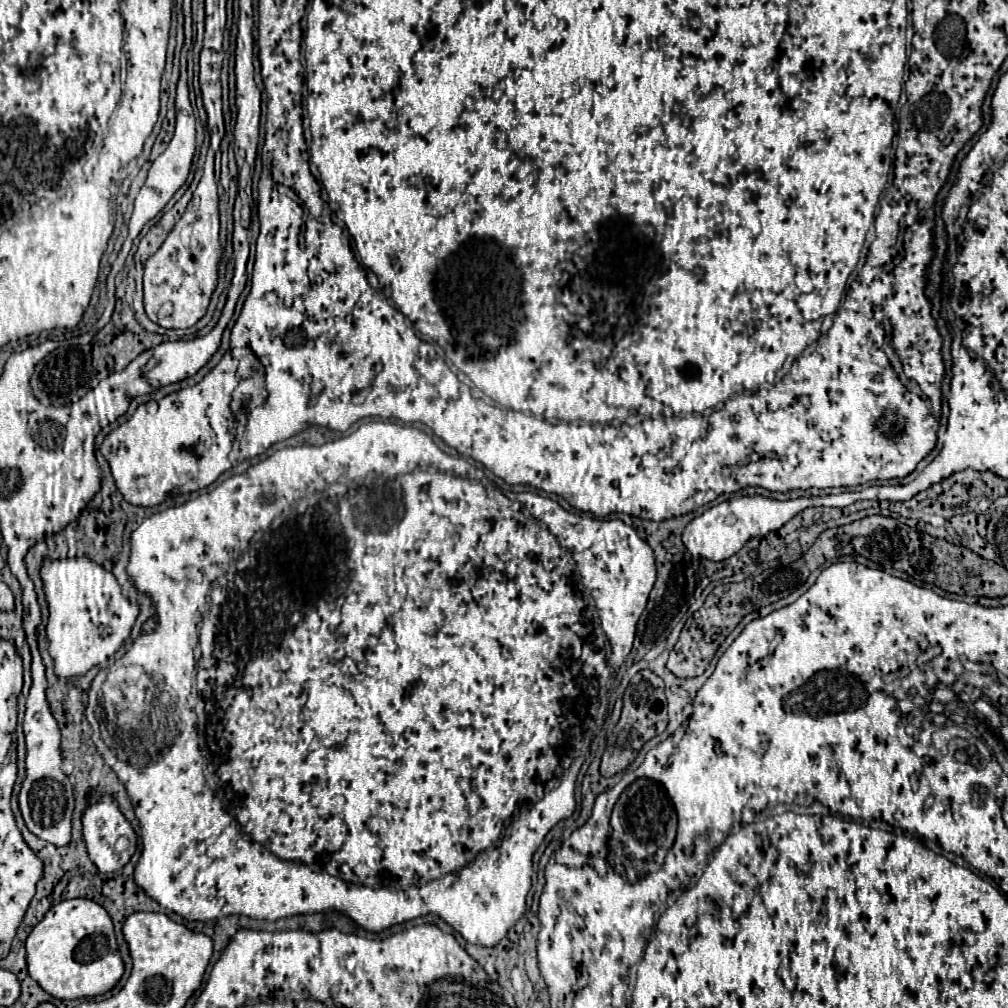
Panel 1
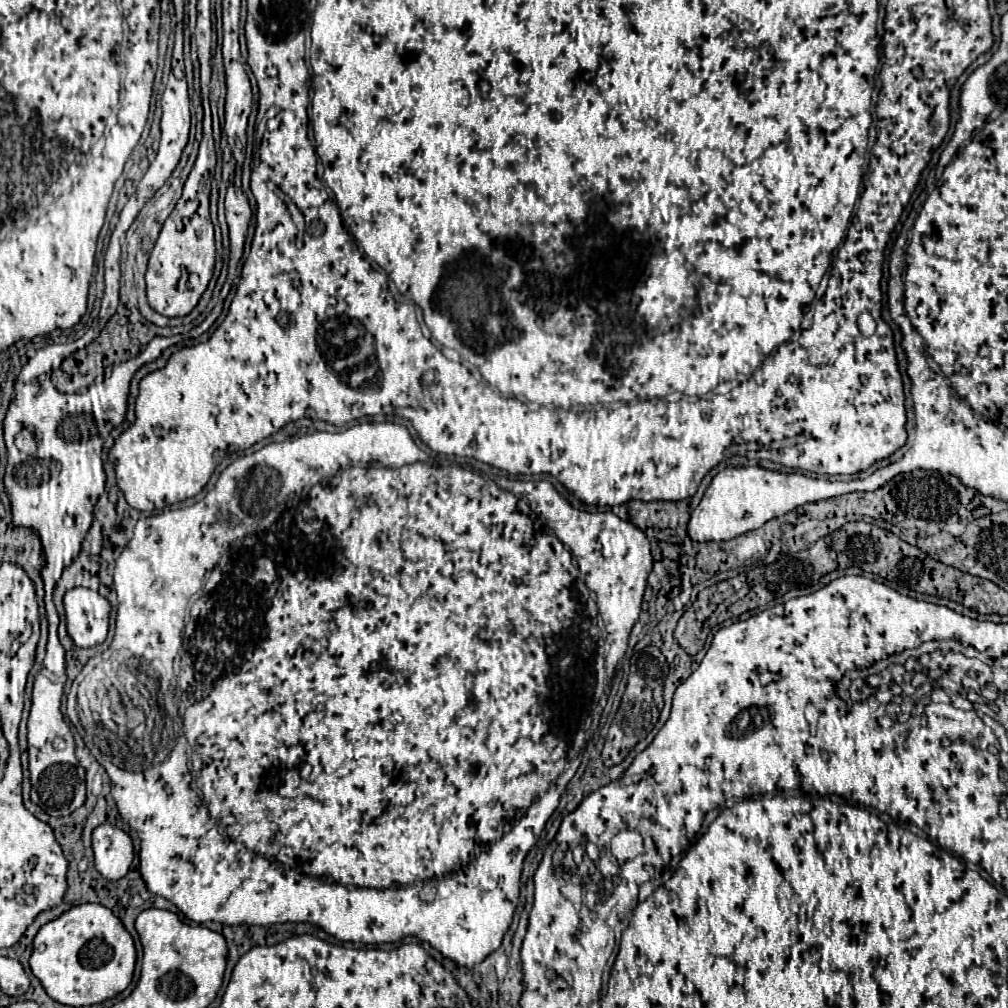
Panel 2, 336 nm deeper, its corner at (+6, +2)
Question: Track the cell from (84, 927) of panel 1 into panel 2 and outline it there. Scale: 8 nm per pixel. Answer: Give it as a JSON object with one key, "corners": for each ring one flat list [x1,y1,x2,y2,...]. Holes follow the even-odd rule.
{"corners":[[100,903,76,905,40,927,30,957,32,973,40,979,46,993,54,1001,70,1007,114,999,132,983,134,965,136,947,132,935,124,929,122,921]]}

